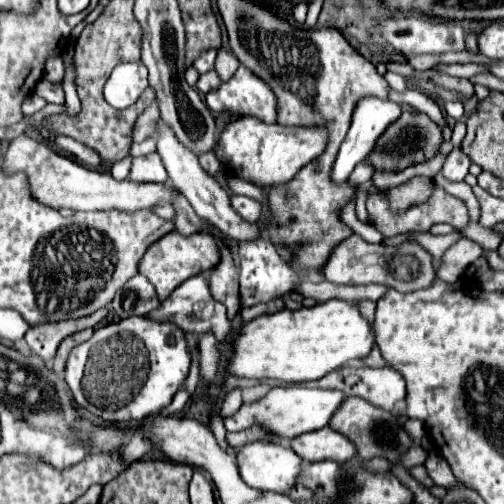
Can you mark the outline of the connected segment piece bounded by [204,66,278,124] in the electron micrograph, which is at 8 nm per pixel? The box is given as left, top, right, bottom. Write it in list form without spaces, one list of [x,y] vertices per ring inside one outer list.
[[[240,66],[220,88],[210,90],[204,102],[212,112],[256,116],[268,124],[274,124],[278,116],[276,94],[262,78],[248,72],[246,66]]]

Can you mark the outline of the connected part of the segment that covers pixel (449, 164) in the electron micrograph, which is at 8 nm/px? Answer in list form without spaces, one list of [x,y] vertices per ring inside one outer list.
[[[454,148],[446,162],[444,162],[444,168],[442,168],[442,174],[448,178],[448,180],[464,180],[464,176],[468,174],[468,166],[472,164],[472,160],[460,150],[460,148]]]

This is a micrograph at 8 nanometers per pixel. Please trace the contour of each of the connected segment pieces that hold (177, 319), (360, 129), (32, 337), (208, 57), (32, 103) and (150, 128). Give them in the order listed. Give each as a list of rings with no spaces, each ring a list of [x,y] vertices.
[[[192,276],[190,280],[186,280],[184,284],[180,284],[162,304],[160,308],[156,308],[154,312],[148,312],[146,318],[152,318],[156,322],[172,322],[176,324],[180,330],[184,332],[196,332],[196,334],[206,334],[206,332],[214,332],[214,336],[218,338],[218,342],[226,342],[232,328],[230,322],[226,318],[226,310],[214,310],[214,298],[208,292],[208,280],[204,276]]]
[[[364,98],[360,100],[360,106],[356,106],[354,110],[354,116],[352,116],[352,126],[340,146],[340,152],[338,152],[338,158],[334,162],[334,168],[332,168],[332,178],[334,182],[344,182],[348,180],[350,172],[354,170],[354,166],[364,160],[364,156],[374,148],[376,140],[384,134],[384,130],[396,122],[398,118],[402,116],[402,108],[396,104],[396,102],[390,102],[390,100],[380,100],[380,98]]]
[[[102,308],[102,310],[96,310],[94,314],[78,318],[78,320],[62,320],[62,322],[38,324],[38,326],[32,326],[26,332],[24,340],[26,340],[26,344],[30,346],[30,350],[36,356],[40,356],[42,360],[50,362],[54,358],[54,354],[56,354],[56,348],[58,348],[60,340],[64,340],[64,336],[70,336],[70,334],[80,332],[84,328],[96,326],[106,314],[108,314],[108,308]]]
[[[208,50],[208,52],[204,52],[192,66],[194,66],[200,74],[204,74],[204,72],[208,72],[208,70],[214,68],[214,60],[216,60],[216,50]]]
[[[28,98],[28,100],[24,100],[22,110],[24,110],[24,114],[26,114],[26,116],[32,116],[34,112],[42,110],[44,106],[46,106],[46,102],[44,102],[44,100],[40,100],[40,98]]]
[[[158,100],[152,102],[146,112],[136,120],[134,126],[134,142],[142,142],[144,138],[148,138],[150,134],[154,134],[154,122],[160,118],[160,108],[158,108]]]

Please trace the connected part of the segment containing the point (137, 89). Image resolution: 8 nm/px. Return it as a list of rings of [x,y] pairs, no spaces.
[[[142,62],[118,64],[104,86],[104,98],[112,108],[124,110],[132,106],[146,88],[148,88],[148,70],[144,68]]]

